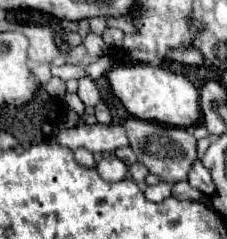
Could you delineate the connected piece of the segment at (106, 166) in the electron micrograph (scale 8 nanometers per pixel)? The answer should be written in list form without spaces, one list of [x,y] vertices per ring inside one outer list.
[[[109,155],[109,157],[103,157],[99,163],[97,163],[97,173],[105,179],[105,181],[121,181],[127,177],[127,165],[121,163],[121,159]]]

